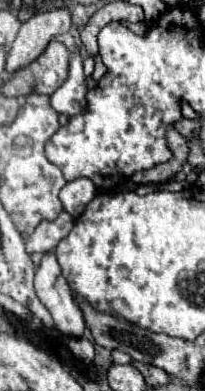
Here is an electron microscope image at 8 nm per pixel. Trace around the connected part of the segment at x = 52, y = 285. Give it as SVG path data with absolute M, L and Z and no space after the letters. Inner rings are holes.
M45 251L35 275L35 291L43 305L49 309L55 327L69 337L83 337L83 313L77 307L71 289L61 273L55 251Z

